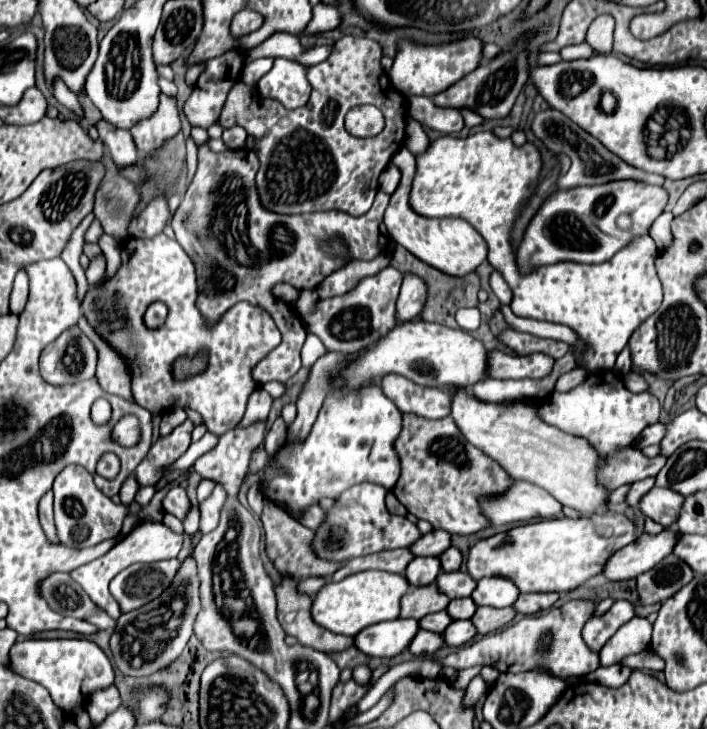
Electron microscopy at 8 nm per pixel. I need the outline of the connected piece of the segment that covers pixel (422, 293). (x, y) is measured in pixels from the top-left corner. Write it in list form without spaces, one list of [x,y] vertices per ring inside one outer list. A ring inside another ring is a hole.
[[[406,276],[396,302],[396,322],[408,322],[422,310],[422,300],[426,300],[426,286],[418,276]]]

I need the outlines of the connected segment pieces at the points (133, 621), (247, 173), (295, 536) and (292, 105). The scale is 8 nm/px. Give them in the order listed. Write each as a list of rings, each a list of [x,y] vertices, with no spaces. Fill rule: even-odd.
[[[190,554],[182,560],[172,584],[146,606],[122,614],[116,620],[116,630],[110,638],[110,650],[114,656],[114,664],[122,674],[128,676],[150,676],[160,668],[166,668],[174,662],[190,636],[194,634],[194,620],[200,612],[200,578],[196,560]]]
[[[206,144],[200,146],[198,170],[186,190],[184,200],[172,216],[172,228],[176,240],[196,266],[196,308],[208,326],[216,324],[236,302],[248,302],[266,310],[282,332],[282,344],[252,368],[252,378],[258,386],[262,386],[272,380],[286,382],[300,370],[300,348],[306,340],[306,330],[300,322],[300,316],[290,306],[286,306],[286,302],[274,298],[272,286],[278,282],[288,282],[298,290],[318,288],[326,276],[336,272],[332,270],[332,264],[326,264],[326,254],[322,250],[322,244],[332,236],[338,236],[346,242],[350,248],[350,260],[376,258],[386,246],[382,214],[390,198],[386,192],[378,190],[372,208],[360,218],[354,218],[346,212],[276,216],[258,204],[258,192],[254,188],[256,170],[258,158],[248,148],[216,154]]]
[[[270,498],[264,500],[264,510],[262,510],[260,520],[262,520],[264,532],[266,532],[266,554],[282,576],[290,576],[298,582],[308,576],[322,576],[322,578],[330,580],[330,576],[342,566],[342,564],[330,564],[328,560],[318,560],[310,548],[310,540],[314,538],[314,532],[304,528],[290,516],[286,516],[286,512],[282,508],[278,508]]]
[[[276,58],[272,70],[260,78],[260,92],[280,100],[286,110],[296,110],[304,106],[310,96],[306,68],[284,58]],[[262,84],[266,86],[266,92],[262,90]]]

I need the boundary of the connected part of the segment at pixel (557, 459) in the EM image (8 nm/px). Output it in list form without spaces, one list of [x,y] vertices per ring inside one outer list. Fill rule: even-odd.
[[[468,388],[454,390],[452,418],[470,444],[490,454],[498,464],[506,468],[516,480],[532,482],[548,490],[564,506],[576,508],[582,514],[596,514],[606,510],[608,490],[596,482],[598,452],[586,444],[586,440],[570,436],[558,428],[550,428],[538,420],[534,404],[520,400],[512,406],[484,404],[476,400]]]

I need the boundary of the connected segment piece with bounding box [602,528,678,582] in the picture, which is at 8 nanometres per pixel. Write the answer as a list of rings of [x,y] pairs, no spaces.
[[[672,528],[664,530],[658,536],[650,536],[646,532],[640,534],[638,540],[634,540],[634,544],[620,548],[618,552],[614,552],[614,556],[606,560],[602,576],[606,576],[610,582],[636,578],[638,574],[650,570],[662,558],[666,558],[674,548],[676,538],[678,536]]]

